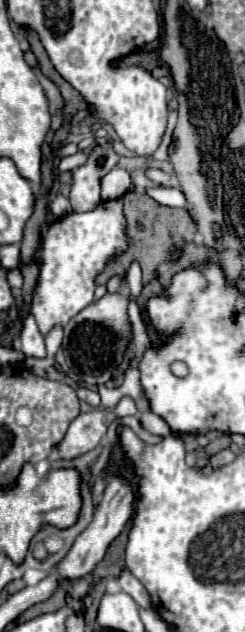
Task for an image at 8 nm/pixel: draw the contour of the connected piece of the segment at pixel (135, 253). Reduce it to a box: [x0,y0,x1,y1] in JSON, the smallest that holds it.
[123,191,197,285]

